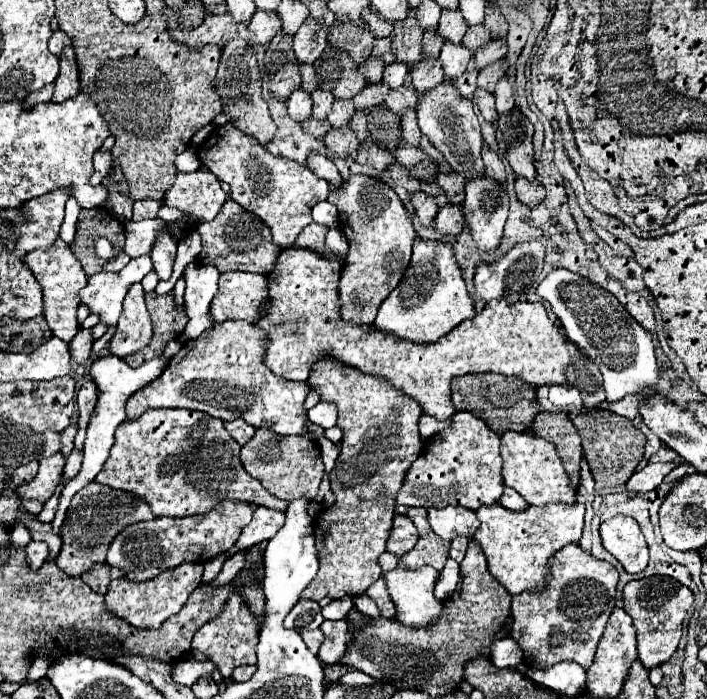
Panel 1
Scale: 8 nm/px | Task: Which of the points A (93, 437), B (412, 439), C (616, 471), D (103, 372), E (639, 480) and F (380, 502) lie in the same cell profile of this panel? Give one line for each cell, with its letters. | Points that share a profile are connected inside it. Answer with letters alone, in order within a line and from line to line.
A D
B F
C
E

